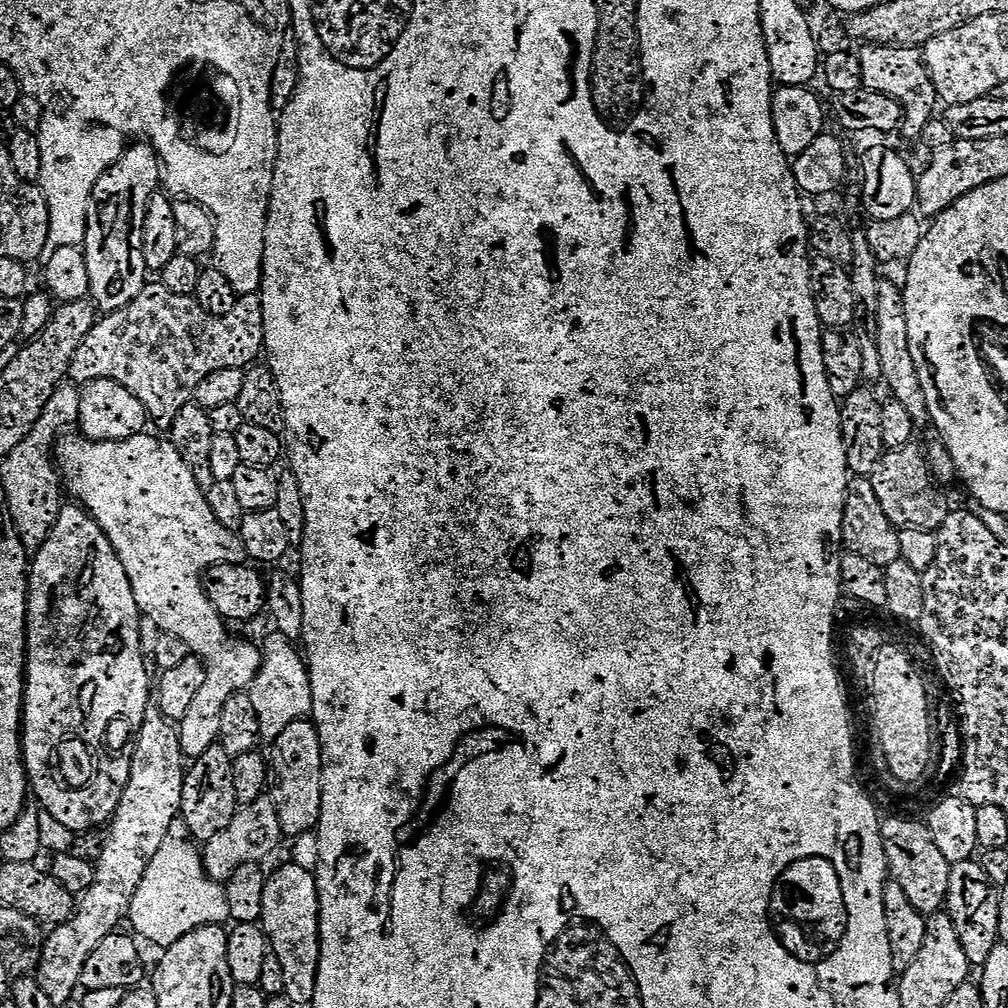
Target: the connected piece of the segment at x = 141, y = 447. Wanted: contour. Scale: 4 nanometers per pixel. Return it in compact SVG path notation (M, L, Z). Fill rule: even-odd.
M141 434L129 440L101 441L75 435L68 441L65 439L58 448L58 468L67 495L69 492L72 495L69 497L79 501L84 511L96 519L100 529L110 538L122 566L126 566L126 574L134 590L134 602L138 602L141 617L153 621L162 632L182 638L182 642L188 644L189 649L204 661L208 669L202 690L198 690L194 702L190 702L190 710L186 710L178 722L185 757L195 758L206 754L209 746L217 743L220 715L228 699L238 692L251 689L254 678L260 672L262 652L259 647L248 652L244 644L236 648L235 642L228 637L229 625L210 602L206 588L196 588L196 584L206 584L206 573L217 564L245 563L248 560L245 547L233 529L222 526L222 522L214 518L214 510L210 510L205 489L198 486L188 464L172 443L164 441L163 444L158 437L149 434ZM172 588L178 595L196 600L196 616L176 616L172 609Z

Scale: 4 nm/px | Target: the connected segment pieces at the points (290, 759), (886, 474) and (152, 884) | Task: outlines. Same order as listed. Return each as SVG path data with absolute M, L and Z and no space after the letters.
M311 719L290 722L278 738L271 741L270 752L270 795L280 822L281 833L295 838L313 831L322 814L322 782L324 781L324 759L320 745L320 731Z
M916 446L894 448L885 451L878 470L870 477L874 486L874 494L878 494L878 502L882 502L882 510L897 529L927 528L938 530L950 511L950 505L944 501L940 493L941 485L933 476L930 460Z
M173 834L166 842L162 842L158 854L154 854L150 866L146 866L142 886L138 886L138 894L134 894L130 913L131 931L137 937L145 936L150 943L157 944L160 950L208 924L224 926L230 920L224 884L208 877L201 849L191 839L179 840L178 836Z

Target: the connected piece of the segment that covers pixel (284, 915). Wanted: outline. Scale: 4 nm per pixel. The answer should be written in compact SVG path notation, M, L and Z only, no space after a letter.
M285 862L273 876L271 873L262 894L259 923L268 936L271 955L282 962L282 974L286 974L284 995L293 1006L311 1005L320 965L320 891L314 873L291 862Z

